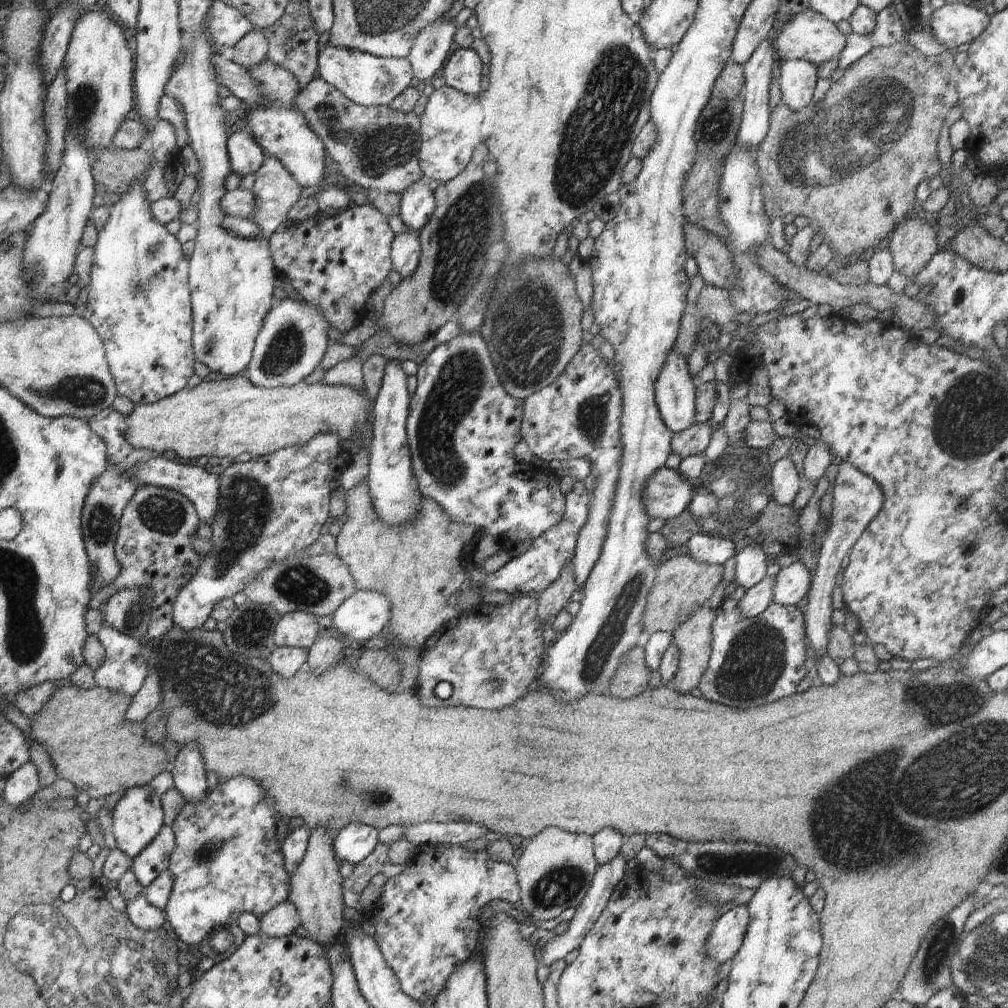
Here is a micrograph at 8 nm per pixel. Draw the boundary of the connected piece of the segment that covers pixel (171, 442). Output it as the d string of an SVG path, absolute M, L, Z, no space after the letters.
M245 374L203 381L195 388L185 387L173 396L153 404L136 405L126 416L126 442L138 450L148 452L175 452L180 458L194 460L202 456L230 458L232 462L243 458L258 458L290 446L303 446L318 432L334 432L340 441L362 435L368 417L373 418L373 405L366 391L350 386L326 386L322 382L306 384L302 381L292 387L264 389L253 386Z

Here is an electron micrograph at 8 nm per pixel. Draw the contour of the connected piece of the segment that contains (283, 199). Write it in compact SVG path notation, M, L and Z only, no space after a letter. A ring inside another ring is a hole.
M265 156L255 176L251 190L256 198L256 212L250 219L264 232L264 239L270 239L287 221L288 210L299 202L301 186L274 156Z

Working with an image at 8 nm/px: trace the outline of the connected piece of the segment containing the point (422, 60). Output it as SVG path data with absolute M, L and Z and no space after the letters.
M446 16L430 22L426 28L414 36L414 44L406 60L410 64L415 78L426 80L432 78L440 68L445 66L447 59L455 48L454 38L457 22Z

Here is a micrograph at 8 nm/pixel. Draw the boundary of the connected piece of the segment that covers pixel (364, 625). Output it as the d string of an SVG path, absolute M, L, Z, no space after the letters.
M357 590L332 614L332 627L345 642L364 644L384 634L390 618L390 600L382 592Z

